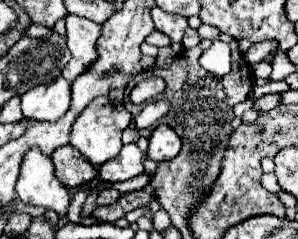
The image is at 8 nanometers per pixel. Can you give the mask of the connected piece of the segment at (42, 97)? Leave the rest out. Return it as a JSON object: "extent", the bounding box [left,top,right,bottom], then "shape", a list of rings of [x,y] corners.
{"extent":[22,76,70,122],"shape":[[[60,76],[50,84],[42,84],[22,94],[22,114],[28,120],[56,122],[70,104],[70,84]]]}

